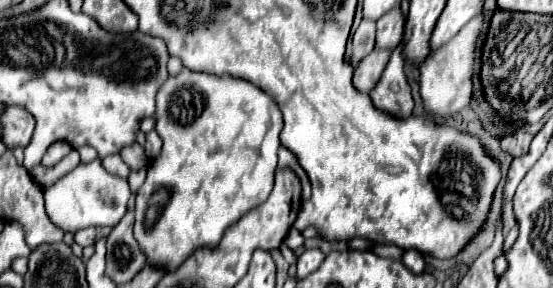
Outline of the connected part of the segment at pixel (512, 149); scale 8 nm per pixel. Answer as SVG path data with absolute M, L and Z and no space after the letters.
M513 131L505 137L501 137L501 149L513 157L519 157L519 155L525 155L529 145L531 145L531 139L533 135L527 133L527 131Z

